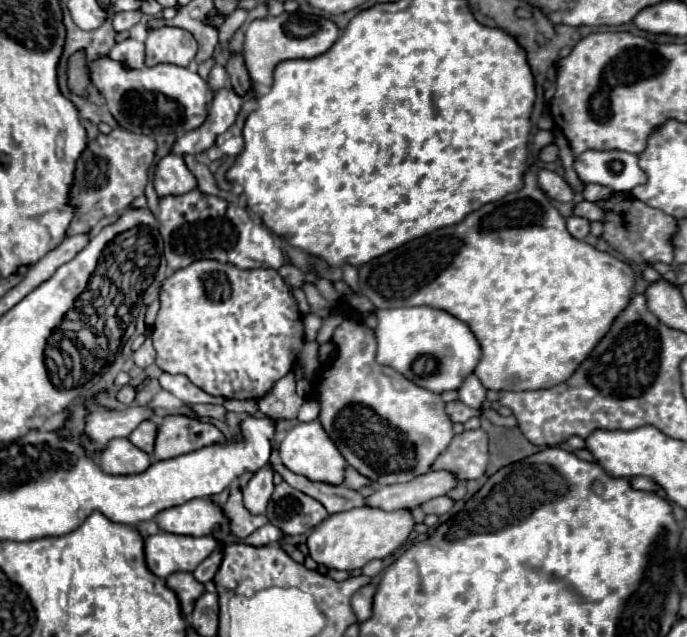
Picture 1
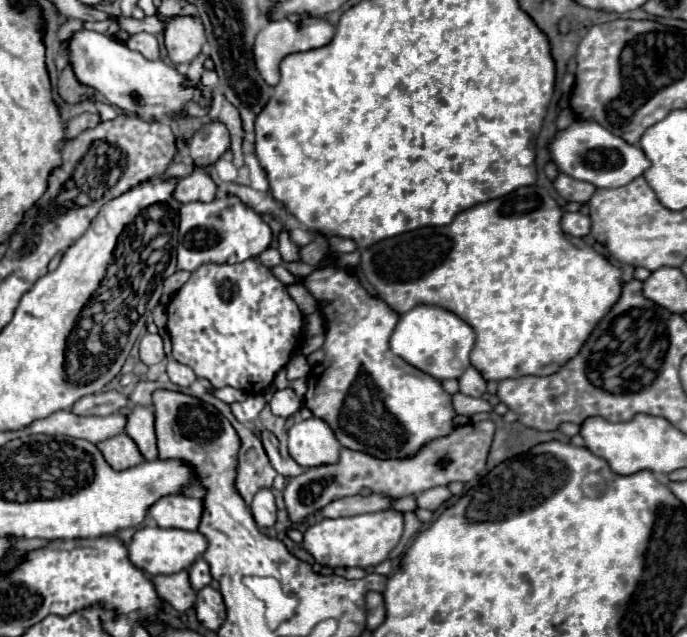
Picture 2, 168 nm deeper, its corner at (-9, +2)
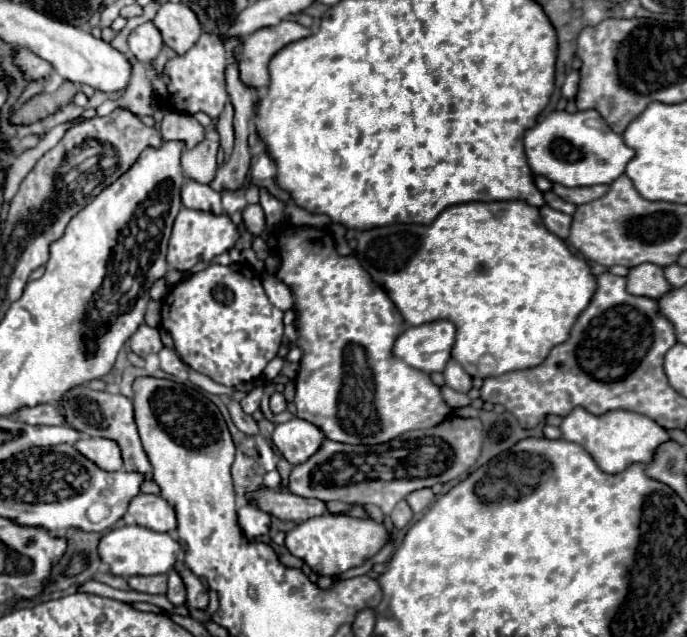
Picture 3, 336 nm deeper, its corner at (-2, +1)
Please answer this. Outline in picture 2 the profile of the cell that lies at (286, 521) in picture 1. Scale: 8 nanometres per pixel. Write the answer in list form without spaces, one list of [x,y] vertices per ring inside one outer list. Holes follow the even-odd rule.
[[[492,420],[478,422],[478,428],[476,424],[458,426],[454,428],[452,434],[428,442],[414,458],[406,460],[378,460],[364,452],[342,448],[338,464],[308,468],[304,474],[288,480],[284,488],[284,504],[288,518],[292,524],[304,524],[310,516],[318,514],[326,504],[340,500],[344,496],[360,494],[362,488],[370,488],[372,492],[386,492],[392,498],[402,498],[402,496],[418,496],[428,488],[446,486],[454,480],[470,482],[486,468],[492,436],[494,436]]]

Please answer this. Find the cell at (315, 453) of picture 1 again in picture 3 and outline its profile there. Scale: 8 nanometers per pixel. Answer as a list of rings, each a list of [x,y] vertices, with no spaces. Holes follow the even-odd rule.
[[[295,417],[287,423],[279,423],[275,427],[271,439],[289,463],[299,465],[299,463],[307,461],[321,447],[325,437],[319,427]]]

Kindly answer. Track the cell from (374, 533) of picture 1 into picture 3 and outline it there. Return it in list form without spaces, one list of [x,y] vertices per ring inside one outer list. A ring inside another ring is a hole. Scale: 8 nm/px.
[[[325,513],[323,517],[311,517],[285,535],[285,547],[289,549],[289,553],[303,559],[313,573],[327,577],[337,577],[351,567],[363,565],[385,543],[387,531],[381,523],[375,523],[373,519],[353,519],[347,515],[331,513]]]

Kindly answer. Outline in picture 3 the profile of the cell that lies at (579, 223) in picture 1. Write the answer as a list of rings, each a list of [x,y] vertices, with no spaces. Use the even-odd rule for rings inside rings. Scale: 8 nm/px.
[[[543,205],[539,211],[541,211],[541,219],[543,219],[545,227],[553,235],[557,235],[559,239],[565,241],[569,237],[569,229],[571,229],[571,215],[565,215],[557,209],[551,209],[549,205]]]

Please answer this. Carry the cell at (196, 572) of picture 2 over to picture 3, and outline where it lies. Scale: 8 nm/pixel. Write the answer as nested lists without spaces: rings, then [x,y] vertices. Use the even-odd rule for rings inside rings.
[[[169,571],[169,585],[167,585],[167,599],[179,607],[185,603],[185,585],[175,571]]]

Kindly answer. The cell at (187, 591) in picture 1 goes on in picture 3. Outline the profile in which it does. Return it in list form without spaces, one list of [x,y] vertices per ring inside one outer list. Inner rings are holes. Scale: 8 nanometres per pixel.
[[[149,575],[149,577],[129,577],[129,587],[133,591],[151,593],[151,595],[163,595],[167,591],[167,575]]]

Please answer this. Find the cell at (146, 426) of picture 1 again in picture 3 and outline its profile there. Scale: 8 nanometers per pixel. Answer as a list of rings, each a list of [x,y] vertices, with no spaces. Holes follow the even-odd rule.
[[[77,385],[73,389],[69,389],[61,401],[59,401],[63,415],[65,415],[65,423],[73,429],[79,429],[81,435],[85,437],[103,437],[103,439],[111,439],[119,445],[121,449],[121,457],[123,457],[123,465],[125,471],[135,471],[135,473],[143,473],[143,477],[147,481],[151,481],[151,463],[141,447],[141,439],[137,435],[137,427],[133,421],[133,405],[127,397],[123,395],[111,395],[107,391],[93,391],[87,385]],[[99,413],[101,413],[101,421],[99,421]]]

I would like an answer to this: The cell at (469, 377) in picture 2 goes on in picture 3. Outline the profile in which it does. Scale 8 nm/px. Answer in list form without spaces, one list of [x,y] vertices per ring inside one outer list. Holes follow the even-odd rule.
[[[451,359],[445,365],[443,377],[445,377],[445,385],[451,387],[451,389],[455,389],[455,391],[467,393],[471,389],[471,377],[469,377],[469,373],[465,373],[465,369],[455,359]]]

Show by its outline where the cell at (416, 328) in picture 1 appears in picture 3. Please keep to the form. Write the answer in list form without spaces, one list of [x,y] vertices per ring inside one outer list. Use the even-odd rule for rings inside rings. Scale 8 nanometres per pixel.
[[[433,321],[417,327],[407,327],[395,341],[393,355],[419,371],[433,373],[443,371],[451,359],[453,343],[455,327],[449,321]]]

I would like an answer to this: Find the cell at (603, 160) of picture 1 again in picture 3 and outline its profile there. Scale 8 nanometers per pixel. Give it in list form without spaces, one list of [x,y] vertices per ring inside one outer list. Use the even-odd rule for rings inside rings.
[[[595,109],[575,113],[551,111],[541,123],[527,129],[523,135],[523,147],[527,163],[535,175],[543,175],[551,183],[565,187],[591,187],[599,183],[609,185],[623,175],[627,161],[635,155],[635,151],[623,143],[623,137],[611,131]]]

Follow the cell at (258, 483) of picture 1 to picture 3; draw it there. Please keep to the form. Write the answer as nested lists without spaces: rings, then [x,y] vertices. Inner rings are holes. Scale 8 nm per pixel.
[[[243,505],[237,509],[237,521],[247,539],[255,539],[269,533],[271,517],[259,511],[255,505]]]

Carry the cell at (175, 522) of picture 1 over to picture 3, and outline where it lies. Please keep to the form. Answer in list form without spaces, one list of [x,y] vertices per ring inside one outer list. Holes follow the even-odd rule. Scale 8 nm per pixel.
[[[161,495],[133,497],[127,511],[133,515],[135,523],[159,533],[173,533],[177,529],[177,519],[173,507]]]

